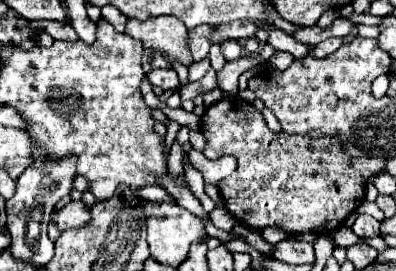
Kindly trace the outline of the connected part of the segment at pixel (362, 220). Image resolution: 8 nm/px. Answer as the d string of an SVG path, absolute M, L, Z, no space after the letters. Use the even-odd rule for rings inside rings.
M358 215L354 225L352 225L352 231L356 235L360 235L360 237L376 237L378 235L378 227L380 227L380 223L374 217Z

